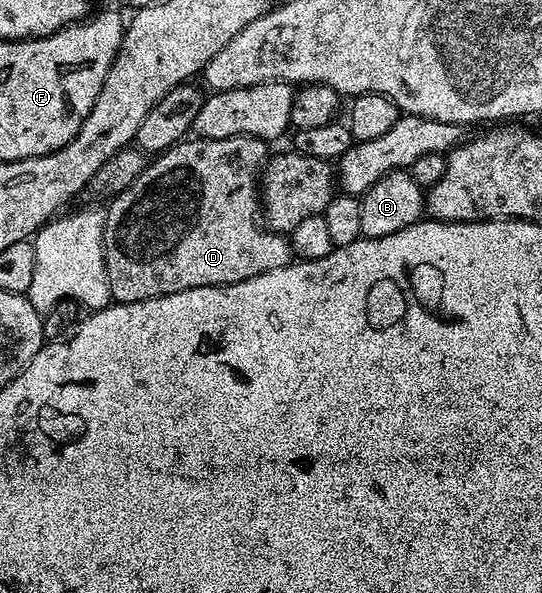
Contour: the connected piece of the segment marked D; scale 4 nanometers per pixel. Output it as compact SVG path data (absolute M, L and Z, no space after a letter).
M250 134L229 136L228 138L192 137L190 140L178 142L176 146L171 146L168 150L163 151L152 161L155 162L152 166L151 163L144 165L141 173L135 177L135 182L126 186L123 191L110 199L111 207L106 207L107 219L103 225L103 255L105 256L105 268L107 269L111 296L116 303L144 302L161 296L169 296L173 292L185 292L189 288L237 284L241 280L261 276L261 272L269 272L273 268L287 266L293 261L290 241L284 235L268 230L261 221L261 194L257 189L257 179L269 158L267 146L268 143L264 139L256 138Z

